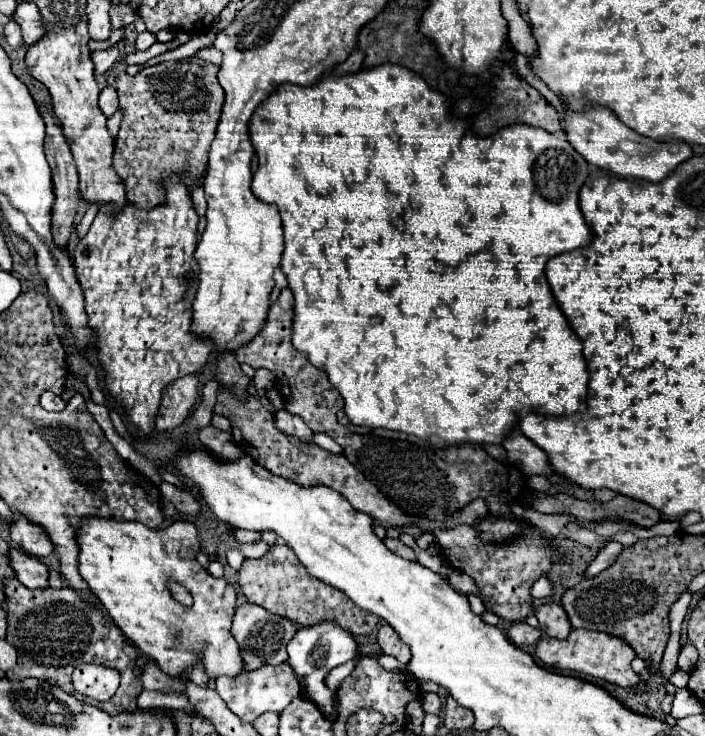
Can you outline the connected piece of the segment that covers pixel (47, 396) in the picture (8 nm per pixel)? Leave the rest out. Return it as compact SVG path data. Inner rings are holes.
M45 392L45 394L41 394L41 406L49 412L61 412L61 410L65 410L67 400L63 400L61 396L57 396L53 392Z

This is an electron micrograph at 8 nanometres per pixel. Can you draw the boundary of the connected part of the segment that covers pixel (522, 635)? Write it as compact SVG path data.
M517 622L509 628L509 640L515 646L531 646L541 638L541 630L539 628L531 628L527 622Z

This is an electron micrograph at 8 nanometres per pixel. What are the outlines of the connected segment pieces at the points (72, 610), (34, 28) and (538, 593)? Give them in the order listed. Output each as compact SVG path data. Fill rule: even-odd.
M5 578L3 592L7 600L7 640L17 648L21 660L21 668L9 674L13 680L31 676L65 686L71 684L71 672L79 664L93 662L115 668L121 674L119 692L111 700L99 702L97 706L109 714L117 714L125 708L137 708L137 696L143 690L143 684L137 678L143 672L143 666L137 666L139 652L103 610L83 600L71 586L61 590L29 590L17 578Z
M29 2L19 4L13 20L21 26L23 40L27 46L31 46L33 42L39 42L45 36L45 26L41 22L41 14L35 4L29 4Z
M541 576L541 578L533 584L533 588L531 588L531 596L533 596L533 598L547 598L551 592L553 592L553 586L551 586L551 582L549 582L547 576Z

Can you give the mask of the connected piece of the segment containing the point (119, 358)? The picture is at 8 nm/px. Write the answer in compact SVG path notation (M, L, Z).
M171 178L167 182L167 204L165 206L157 206L153 210L137 210L135 206L127 204L125 208L121 208L121 212L111 212L111 206L105 206L101 208L101 212L97 212L87 236L75 246L75 252L73 252L73 266L75 266L75 276L77 276L77 282L81 284L83 288L83 296L85 296L85 312L89 316L89 322L87 326L91 326L91 330L95 332L95 350L97 350L97 356L99 356L99 362L105 370L105 386L109 390L109 394L123 406L125 414L129 416L129 422L137 426L137 436L139 438L149 438L151 432L153 432L153 422L155 422L155 416L157 416L157 410L161 406L161 398L163 398L163 390L167 384L171 384L173 380L177 378L183 378L185 374L197 374L201 372L201 368L205 366L213 346L209 342L203 342L203 340L197 340L191 336L191 316L193 316L193 308L191 308L191 302L195 298L195 292L197 292L197 284L199 284L199 264L197 260L193 258L193 252L195 252L195 244L197 244L197 224L199 224L199 216L195 214L195 208L193 208L193 202L191 202L191 196L185 188L185 184L179 180L179 178Z

